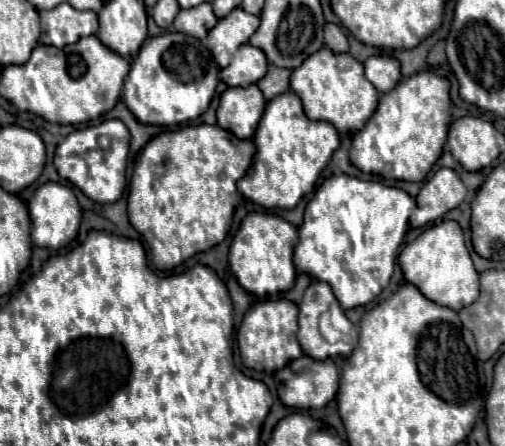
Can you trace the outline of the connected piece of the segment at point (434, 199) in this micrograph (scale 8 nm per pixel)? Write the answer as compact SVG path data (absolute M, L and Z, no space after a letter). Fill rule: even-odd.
M439 168L419 190L417 206L409 218L413 228L421 228L437 218L441 218L447 210L457 208L465 200L467 188L451 168Z

